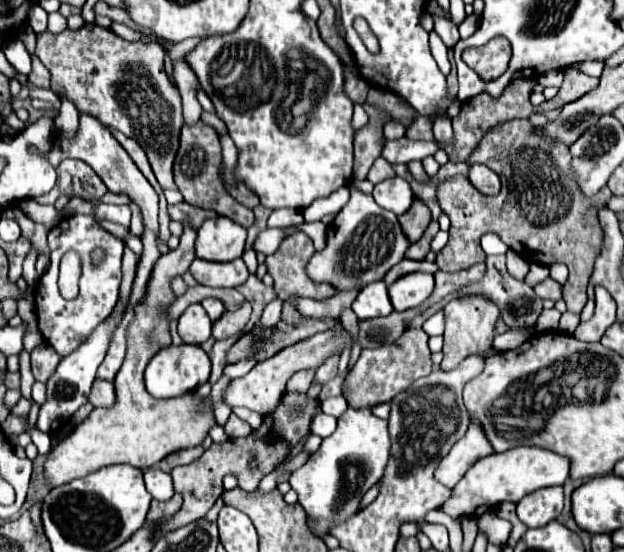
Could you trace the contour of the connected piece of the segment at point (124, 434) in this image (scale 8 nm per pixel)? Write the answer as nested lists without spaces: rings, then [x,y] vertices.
[[[186,223],[180,245],[174,251],[162,255],[160,263],[156,263],[156,271],[152,271],[152,287],[148,289],[148,299],[144,299],[144,303],[136,307],[136,323],[132,323],[127,332],[125,359],[114,379],[116,403],[112,407],[94,409],[68,437],[52,447],[50,455],[44,461],[44,477],[50,489],[116,463],[128,463],[138,469],[148,469],[178,449],[202,443],[202,439],[208,435],[208,429],[216,423],[210,413],[198,413],[198,409],[202,407],[202,397],[198,397],[196,393],[164,401],[152,397],[146,391],[144,383],[145,368],[156,351],[140,347],[140,339],[144,339],[148,331],[160,331],[160,327],[154,325],[156,321],[152,319],[152,311],[156,311],[156,307],[164,307],[164,303],[172,299],[170,279],[188,271],[190,263],[196,259],[194,237],[196,231]]]

